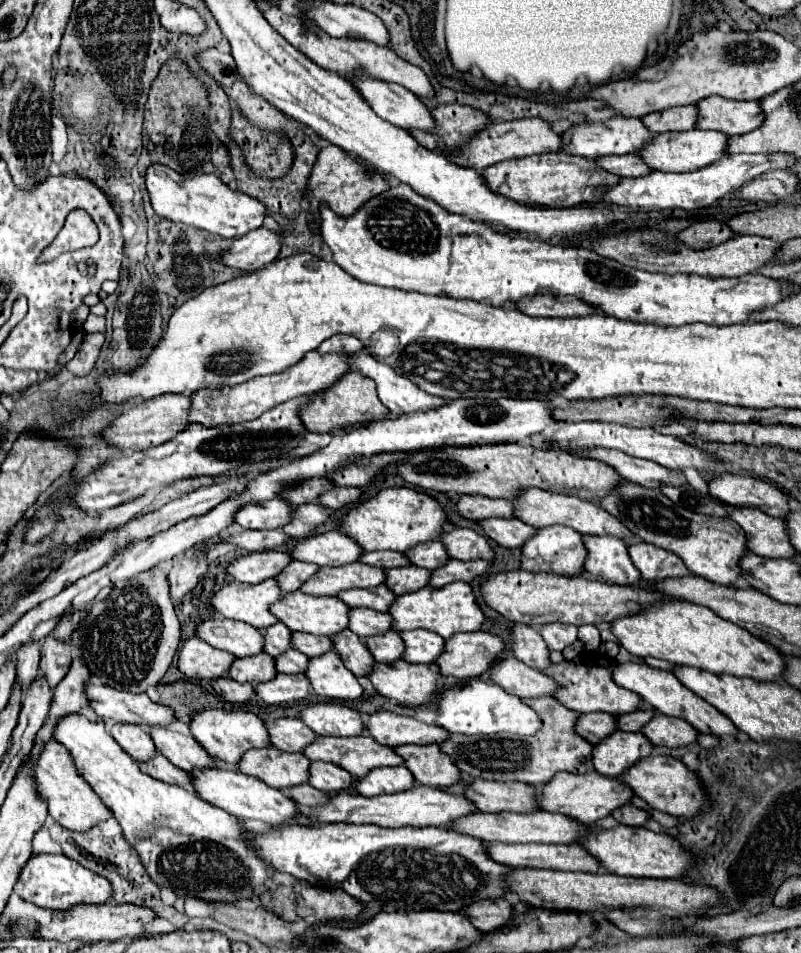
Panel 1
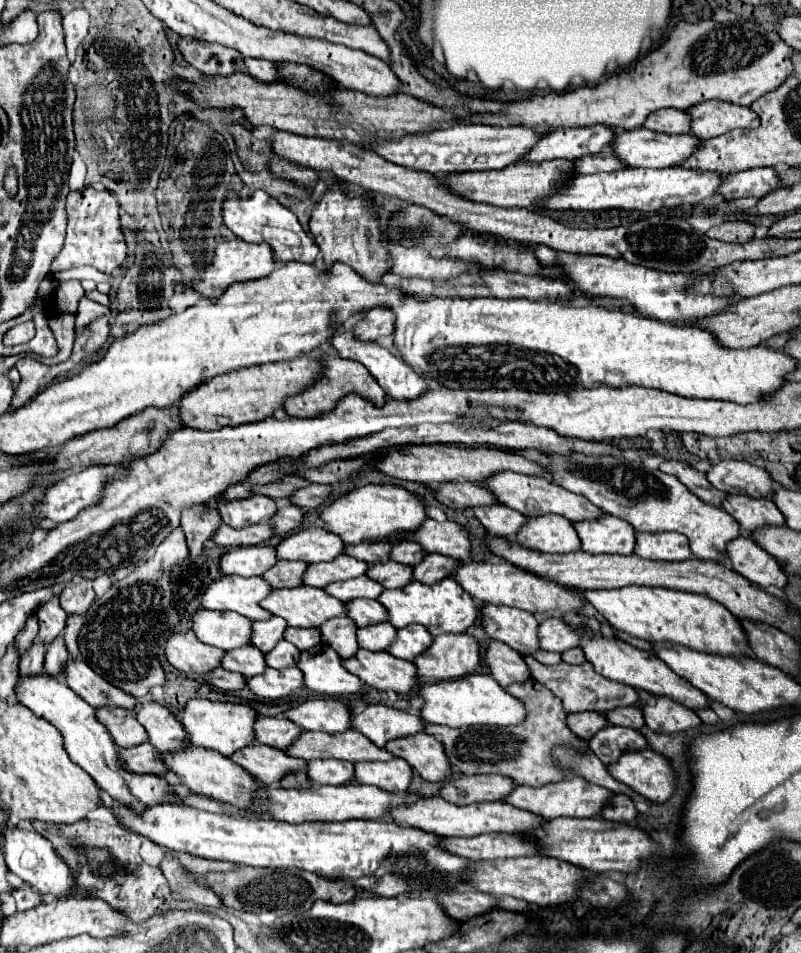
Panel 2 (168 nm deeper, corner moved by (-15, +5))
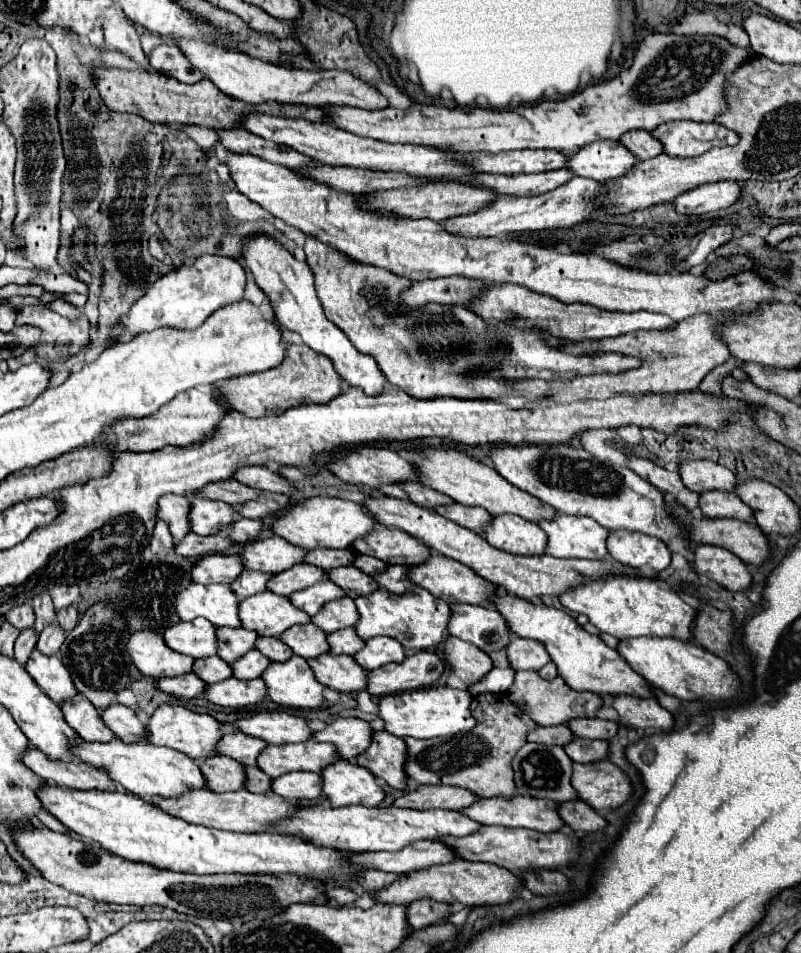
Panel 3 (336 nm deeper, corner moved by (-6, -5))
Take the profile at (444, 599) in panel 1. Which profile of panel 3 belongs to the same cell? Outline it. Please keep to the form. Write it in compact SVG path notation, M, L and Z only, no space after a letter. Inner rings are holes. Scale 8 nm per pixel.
M414 586L404 594L386 594L386 590L376 590L372 594L356 598L354 602L360 614L360 620L356 622L354 630L362 640L374 636L390 636L398 640L404 648L414 650L436 648L444 640L446 626L450 620L450 606L440 598L434 598L428 590L422 590L420 586Z

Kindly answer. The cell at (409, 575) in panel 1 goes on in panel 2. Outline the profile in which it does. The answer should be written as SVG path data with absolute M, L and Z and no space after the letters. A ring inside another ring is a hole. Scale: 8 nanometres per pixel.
M385 562L385 564L371 564L369 578L377 580L385 588L403 588L409 582L413 582L413 568L407 564L395 564L395 562Z

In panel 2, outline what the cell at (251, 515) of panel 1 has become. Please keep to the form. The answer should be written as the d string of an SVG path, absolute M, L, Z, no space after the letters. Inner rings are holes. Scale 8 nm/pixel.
M251 496L245 500L231 500L219 504L219 514L225 524L233 528L245 528L251 524L269 524L277 512L275 500L269 496Z

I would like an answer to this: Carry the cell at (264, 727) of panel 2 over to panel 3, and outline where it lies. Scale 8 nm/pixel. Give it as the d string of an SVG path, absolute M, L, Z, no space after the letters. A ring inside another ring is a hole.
M228 732L220 738L214 754L234 758L236 762L246 766L256 766L256 756L262 748L266 748L266 742L262 742L260 738L252 738L242 732Z

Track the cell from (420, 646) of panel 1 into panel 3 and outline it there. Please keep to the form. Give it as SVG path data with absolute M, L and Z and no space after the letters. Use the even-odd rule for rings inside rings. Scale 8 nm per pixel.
M388 636L370 638L364 642L364 648L352 656L360 666L366 670L376 670L380 666L386 666L390 662L402 662L404 660L404 648L396 640Z

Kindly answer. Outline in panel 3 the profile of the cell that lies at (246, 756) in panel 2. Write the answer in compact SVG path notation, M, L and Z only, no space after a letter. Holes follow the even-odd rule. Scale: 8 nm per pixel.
M210 756L198 760L198 768L206 778L206 788L214 792L228 792L228 790L242 790L244 788L244 766L234 762L226 756Z

